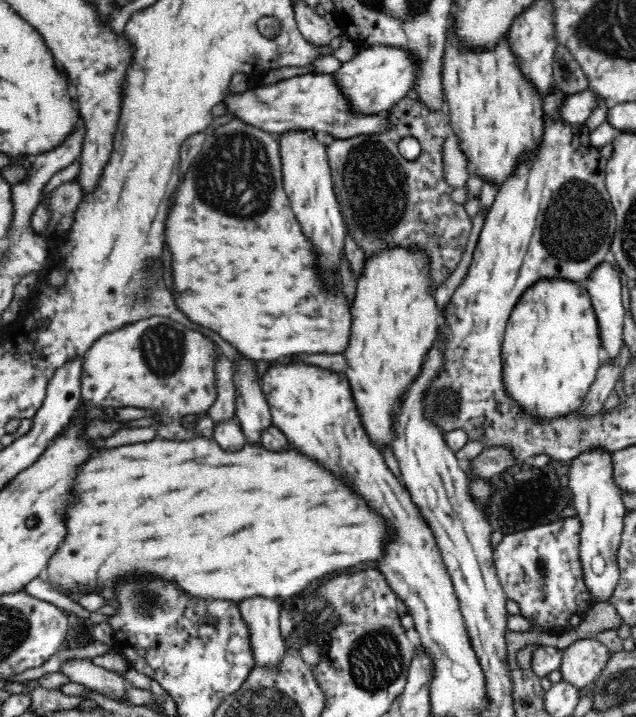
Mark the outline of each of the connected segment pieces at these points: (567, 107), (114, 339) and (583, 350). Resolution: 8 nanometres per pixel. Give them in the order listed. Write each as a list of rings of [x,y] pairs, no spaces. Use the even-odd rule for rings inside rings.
[[[589,89],[578,94],[568,95],[568,98],[560,106],[560,121],[564,125],[585,126],[592,111],[597,106],[596,94]]]
[[[162,316],[142,318],[104,334],[93,342],[82,360],[81,400],[89,405],[76,410],[71,422],[78,422],[86,412],[95,414],[108,406],[134,406],[154,412],[157,438],[192,440],[200,434],[186,428],[184,418],[208,413],[214,404],[216,356],[218,352],[212,338]]]
[[[543,277],[522,294],[506,322],[504,388],[522,412],[548,422],[574,412],[584,402],[602,357],[599,324],[585,283],[580,287],[569,280]]]

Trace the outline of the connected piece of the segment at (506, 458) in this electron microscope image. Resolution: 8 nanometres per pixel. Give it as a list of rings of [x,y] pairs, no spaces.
[[[490,447],[473,458],[469,464],[467,475],[469,478],[495,478],[504,473],[508,468],[514,466],[515,456],[509,448]]]

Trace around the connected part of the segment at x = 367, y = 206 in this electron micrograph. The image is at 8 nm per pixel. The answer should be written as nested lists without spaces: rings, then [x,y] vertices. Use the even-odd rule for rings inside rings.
[[[402,98],[392,106],[393,113],[387,113],[389,127],[382,134],[360,134],[346,140],[334,139],[327,146],[327,159],[330,165],[334,192],[337,194],[341,214],[347,234],[351,234],[354,242],[363,250],[365,258],[388,248],[419,248],[425,250],[431,264],[430,284],[436,290],[452,272],[462,258],[470,229],[470,216],[465,206],[455,204],[450,197],[454,190],[444,178],[443,150],[444,142],[451,131],[450,116],[446,108],[442,111],[430,111],[410,98]],[[406,137],[414,137],[422,146],[419,157],[408,161],[398,153],[399,142]]]

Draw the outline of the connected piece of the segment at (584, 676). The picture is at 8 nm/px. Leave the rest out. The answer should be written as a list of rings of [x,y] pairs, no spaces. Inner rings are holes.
[[[588,638],[576,640],[570,646],[561,651],[562,662],[558,667],[558,672],[562,674],[561,680],[569,682],[570,685],[583,690],[586,686],[597,680],[606,662],[609,661],[611,653],[600,643],[598,639]]]

